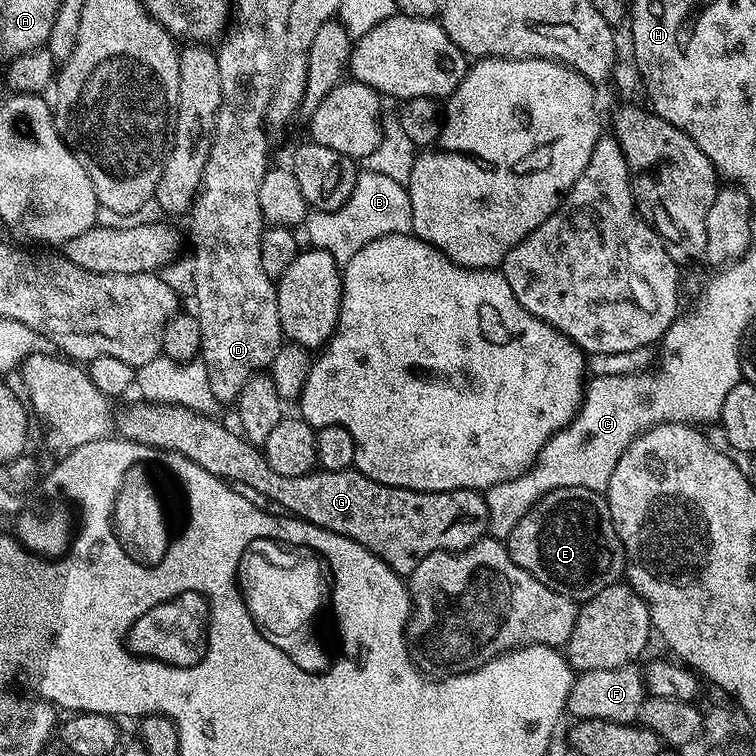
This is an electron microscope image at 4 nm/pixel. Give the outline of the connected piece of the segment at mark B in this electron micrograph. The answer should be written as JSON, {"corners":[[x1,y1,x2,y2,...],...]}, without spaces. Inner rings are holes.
{"corners":[[361,171,356,178,354,194,338,210,333,212,313,211,306,221,309,245,324,248,334,257,336,263,343,266,358,254,362,246,380,236,388,236,388,224,400,220,400,212,408,212,410,198,405,185,394,182,382,174]]}

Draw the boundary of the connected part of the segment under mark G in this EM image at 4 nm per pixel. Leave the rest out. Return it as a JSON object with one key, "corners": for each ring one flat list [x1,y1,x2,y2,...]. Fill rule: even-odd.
{"corners":[[128,404,117,411,114,416,114,428,123,439,130,442,145,444,151,448,161,448,182,454,190,458,190,462,198,462,202,470,210,470,220,480,227,480,229,484,243,482,258,490,265,496,269,505,277,504,277,509,283,510,289,517,304,520,319,528,330,530,339,536,350,538,358,542,370,554,380,557,392,572,397,572,401,578,412,575,412,571,426,558,435,552,460,552,470,547,474,542,485,539,489,535,488,511,483,495,477,489,463,488,449,492,415,492,405,488,395,488,374,482,366,474,357,472,355,467,337,472,313,470,306,474,287,476,278,474,274,466,264,456,263,451,255,444,249,444,239,431,227,428,224,424,212,420,211,415,195,412,177,404]]}

